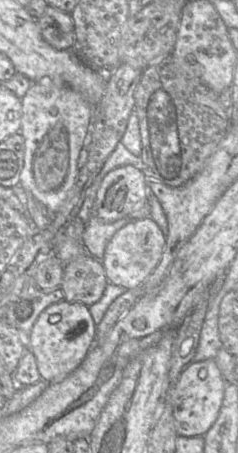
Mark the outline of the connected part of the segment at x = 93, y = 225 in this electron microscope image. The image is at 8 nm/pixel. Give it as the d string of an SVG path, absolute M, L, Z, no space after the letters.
M93 215L85 228L82 242L88 254L101 260L105 250L118 230L130 222L130 219L119 219L114 222L106 222Z

